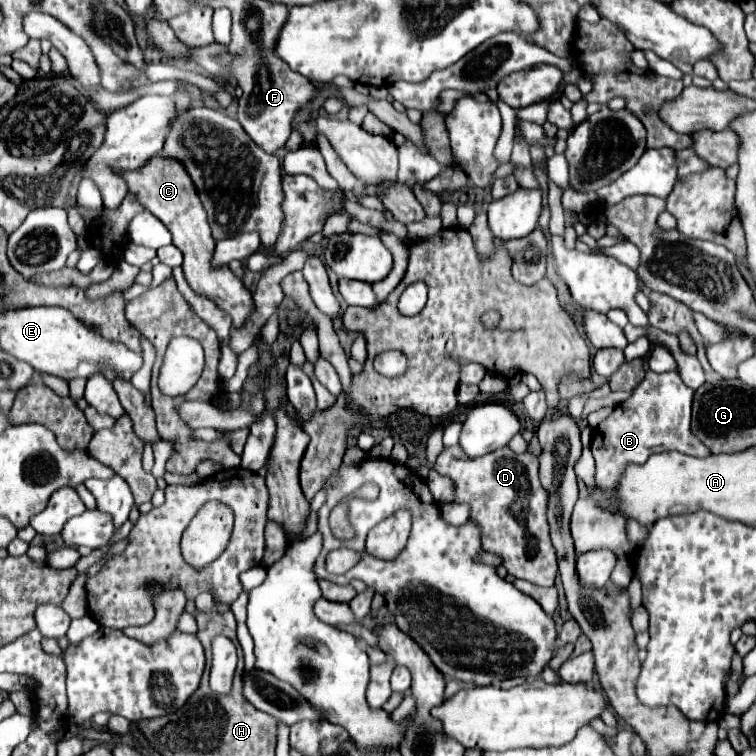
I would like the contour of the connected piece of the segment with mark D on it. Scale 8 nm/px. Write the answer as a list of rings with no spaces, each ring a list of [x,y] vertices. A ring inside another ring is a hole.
[[[460,445],[444,449],[438,459],[434,469],[440,475],[448,475],[456,483],[456,503],[468,503],[472,507],[470,519],[474,519],[482,527],[482,547],[490,553],[496,553],[502,557],[502,565],[508,569],[510,575],[516,579],[526,579],[534,585],[542,587],[552,587],[558,571],[556,563],[556,551],[552,549],[552,541],[548,535],[548,523],[546,523],[546,497],[544,497],[544,487],[540,485],[538,479],[538,457],[532,453],[522,453],[516,455],[508,447],[496,449],[484,457],[464,457]]]

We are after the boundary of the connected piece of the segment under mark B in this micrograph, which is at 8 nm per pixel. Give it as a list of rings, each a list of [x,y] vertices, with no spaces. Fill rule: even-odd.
[[[646,371],[644,381],[622,401],[612,415],[594,429],[592,455],[596,459],[596,481],[604,489],[616,489],[628,465],[644,465],[650,455],[662,451],[680,451],[686,455],[708,457],[710,451],[690,431],[692,395],[678,373]]]

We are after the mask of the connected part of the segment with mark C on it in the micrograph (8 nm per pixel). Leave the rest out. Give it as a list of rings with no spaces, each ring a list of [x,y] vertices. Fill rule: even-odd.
[[[152,157],[146,165],[142,165],[136,171],[124,171],[120,173],[122,179],[128,185],[128,191],[144,205],[154,217],[158,217],[166,229],[172,233],[172,245],[176,245],[184,255],[184,277],[192,291],[200,297],[210,299],[218,309],[228,313],[232,317],[232,327],[242,329],[246,327],[248,317],[256,311],[252,293],[244,287],[244,283],[230,271],[228,265],[212,265],[214,257],[214,245],[210,225],[206,221],[206,211],[202,207],[202,201],[198,197],[196,185],[184,165],[178,159],[168,157]]]

